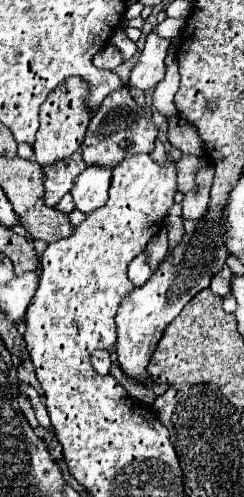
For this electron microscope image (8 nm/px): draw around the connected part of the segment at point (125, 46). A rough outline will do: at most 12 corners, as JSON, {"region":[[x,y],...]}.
{"region":[[121,28],[111,36],[123,60],[135,54],[135,42],[125,36]]}

